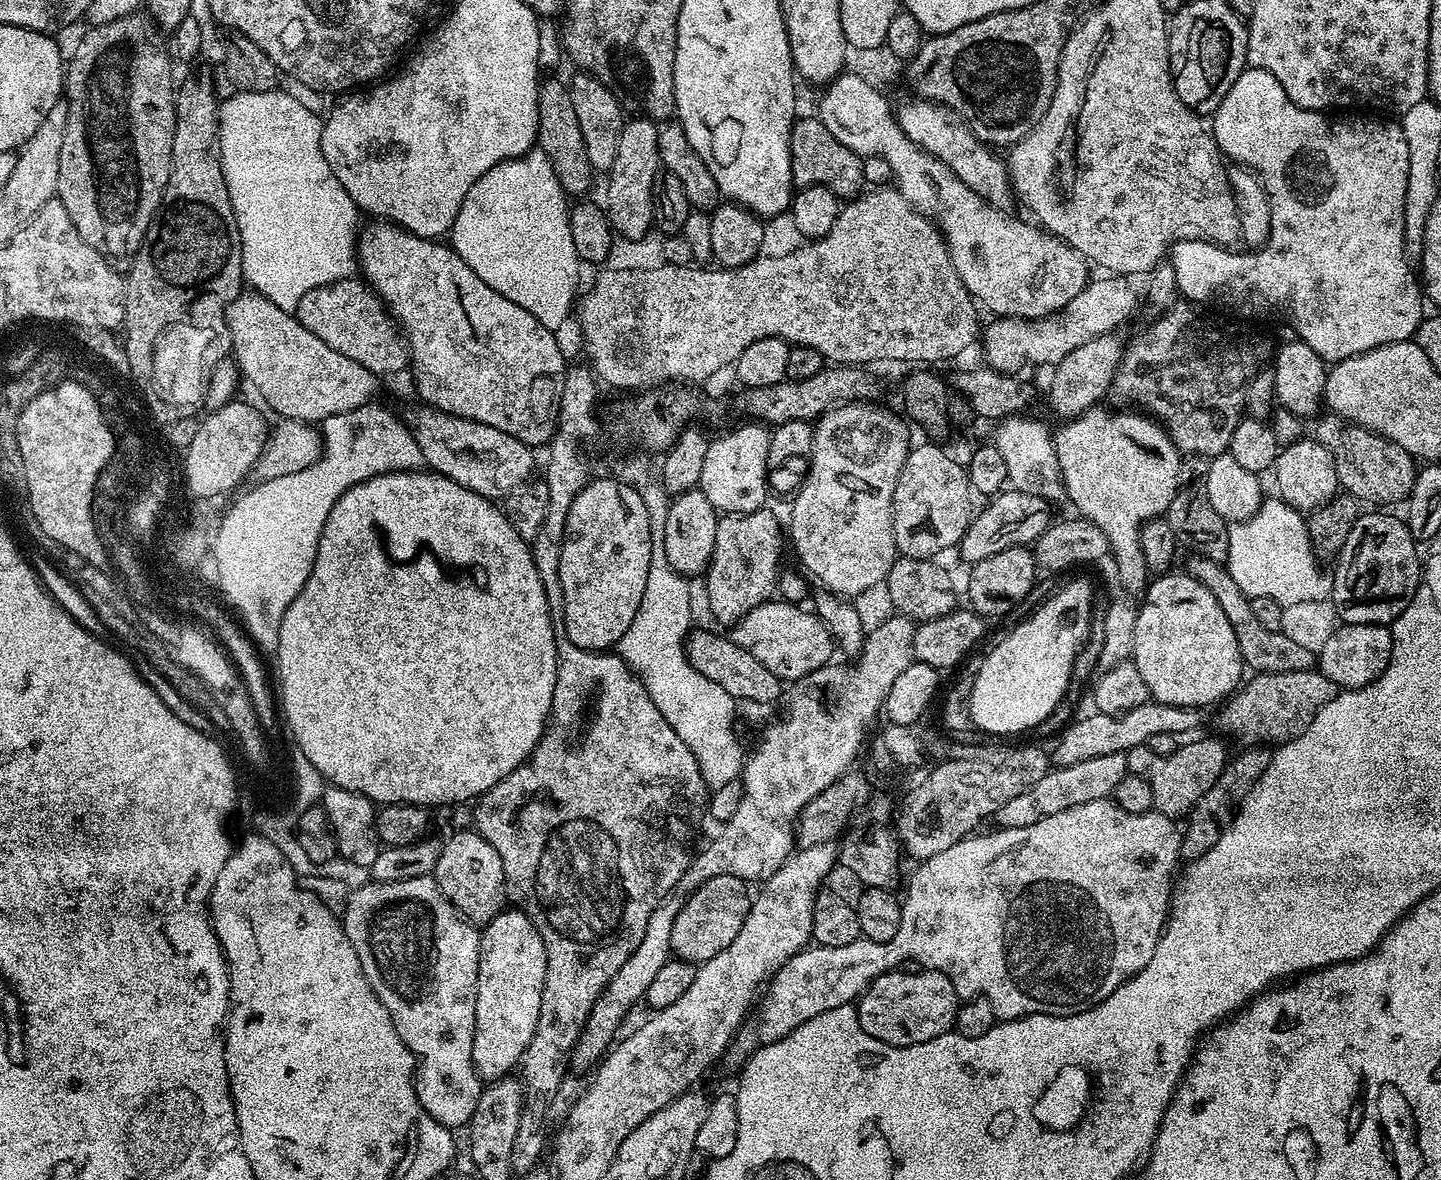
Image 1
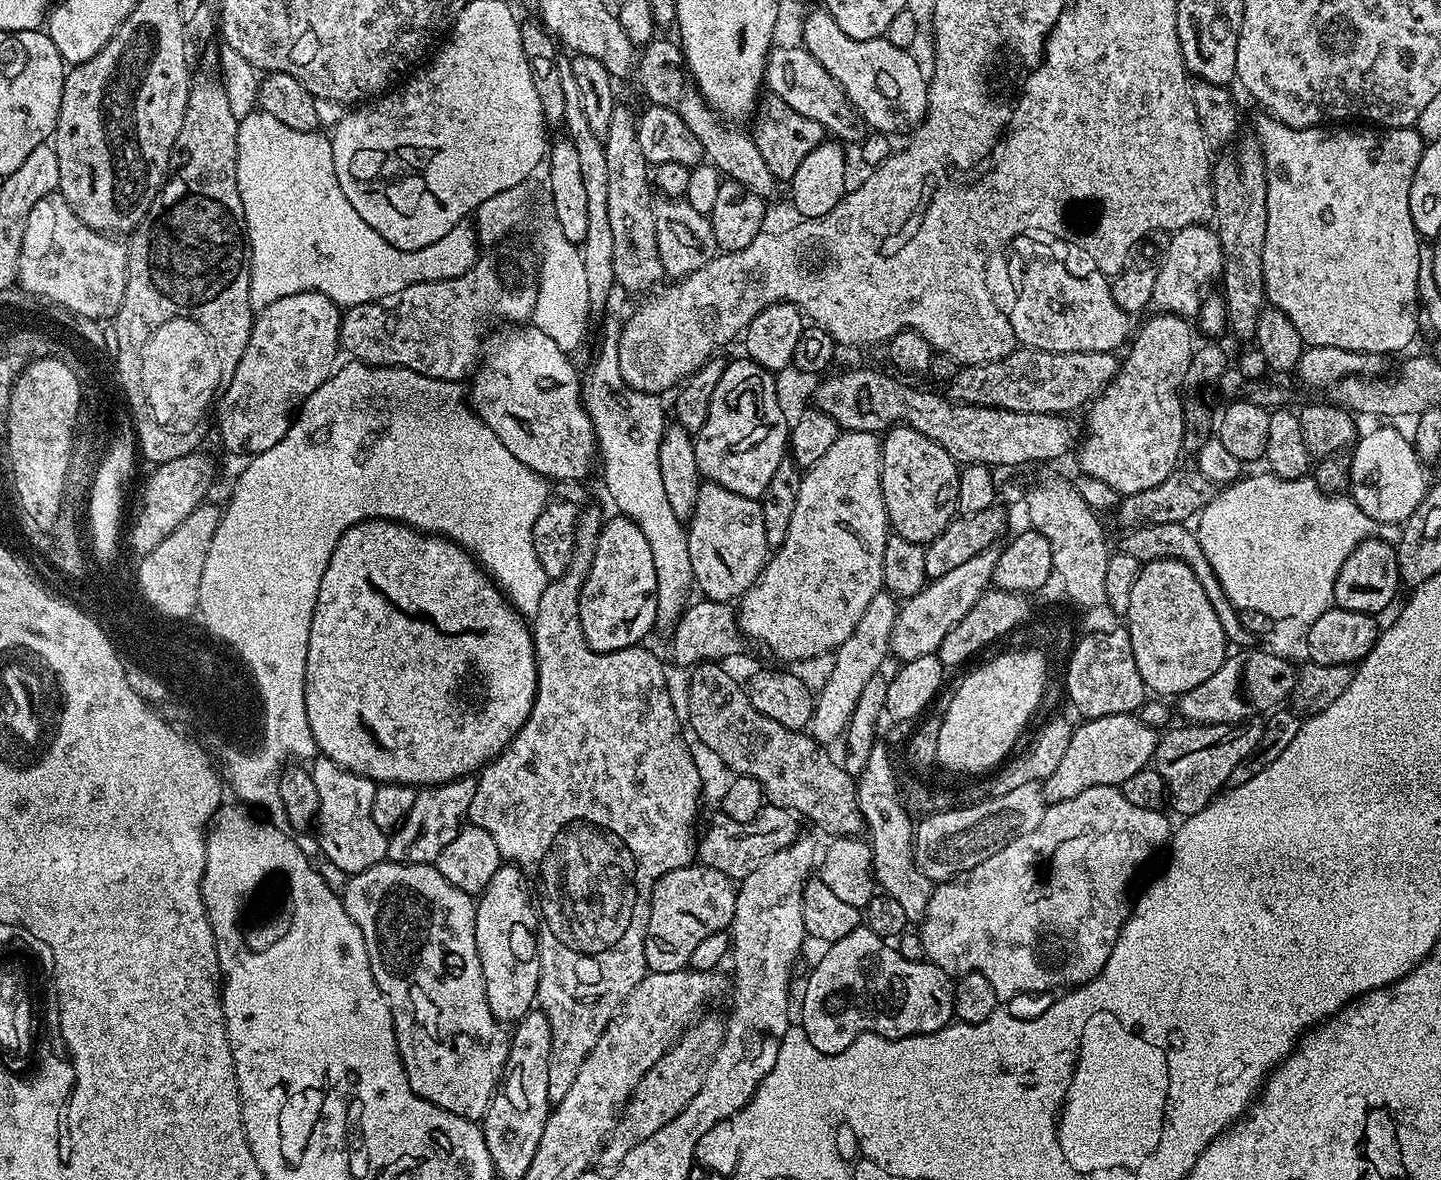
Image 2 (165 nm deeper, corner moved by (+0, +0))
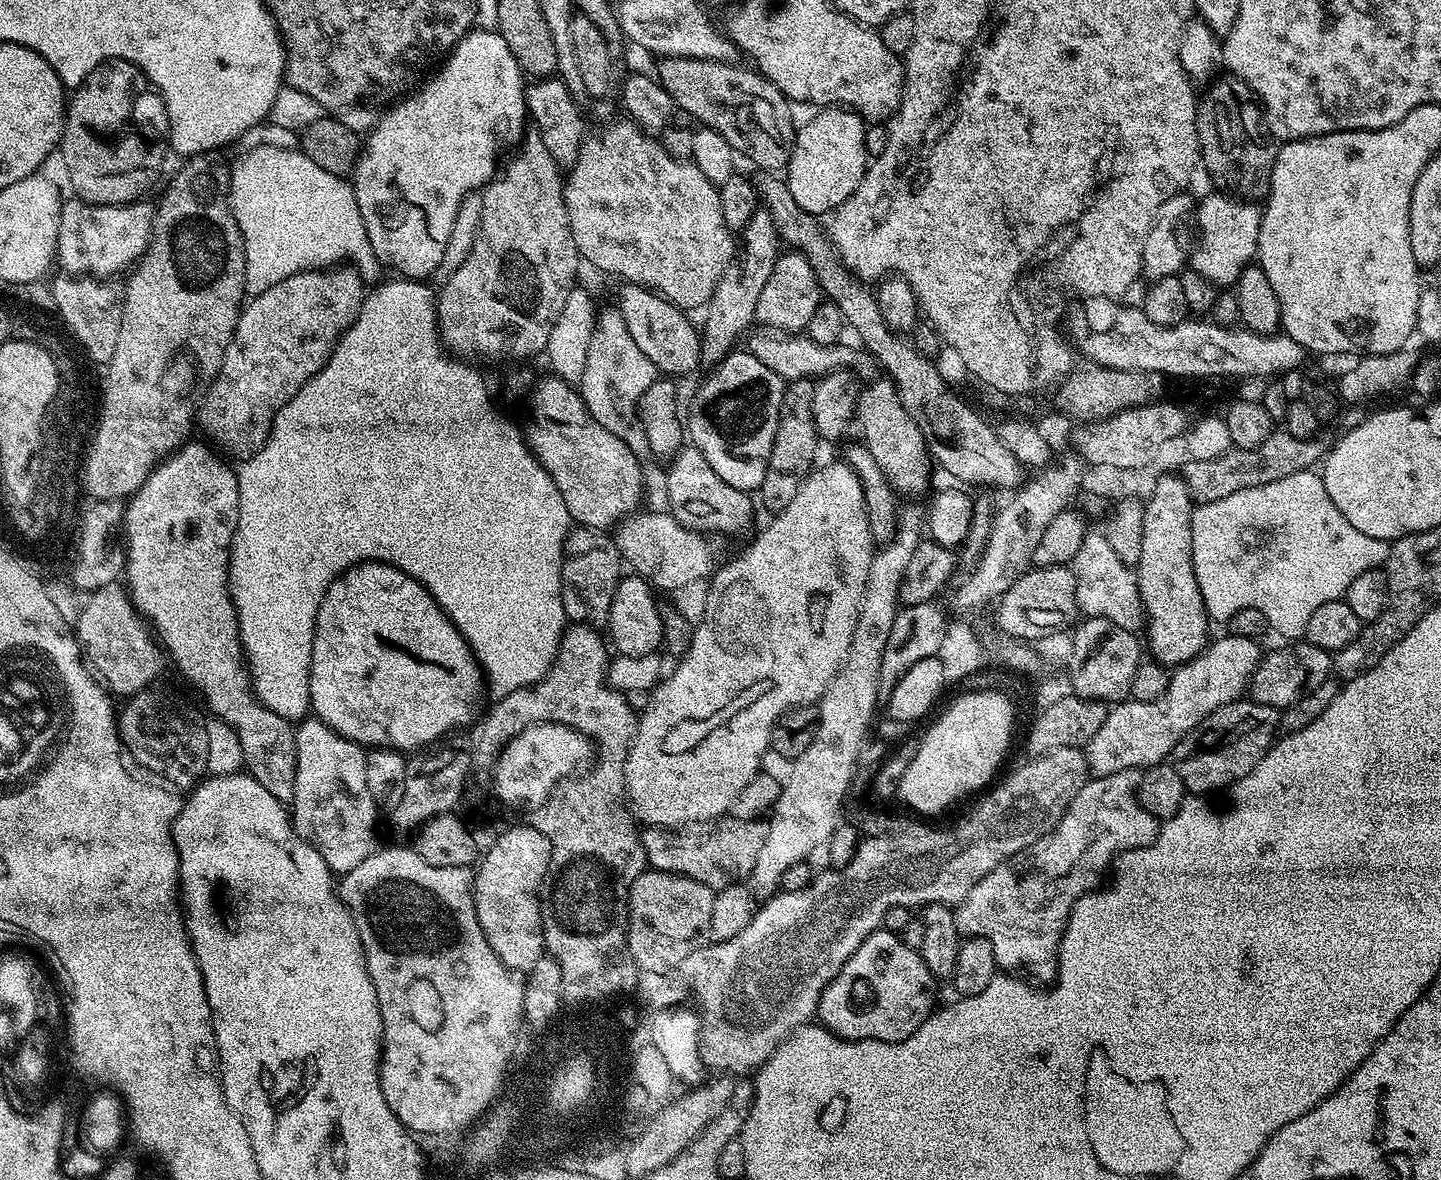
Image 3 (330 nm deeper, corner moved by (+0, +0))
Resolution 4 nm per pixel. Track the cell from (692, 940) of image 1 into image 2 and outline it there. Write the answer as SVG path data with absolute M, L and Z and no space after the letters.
M693 862L679 868L670 870L658 882L652 891L650 902L650 922L646 926L646 962L649 972L673 972L679 968L688 968L690 965L690 954L694 954L695 948L710 934L725 931L731 925L736 909L737 885L722 870L714 870L708 864Z

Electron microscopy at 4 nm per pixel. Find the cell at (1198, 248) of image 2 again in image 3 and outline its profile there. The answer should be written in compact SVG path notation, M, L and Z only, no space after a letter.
M1219 190L1195 205L1198 243L1192 249L1190 268L1215 286L1232 286L1242 270L1257 259L1262 231L1262 212L1255 203Z

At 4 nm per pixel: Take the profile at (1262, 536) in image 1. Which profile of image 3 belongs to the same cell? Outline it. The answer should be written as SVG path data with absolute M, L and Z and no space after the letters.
M1316 470L1290 474L1290 478L1278 478L1278 482L1266 482L1266 486L1238 490L1226 498L1218 498L1218 502L1200 504L1192 514L1194 574L1198 578L1198 590L1202 590L1202 602L1206 606L1209 617L1213 621L1226 622L1231 616L1238 614L1238 610L1246 610L1247 608L1262 610L1262 614L1266 614L1268 619L1269 629L1277 637L1283 638L1285 636L1283 639L1288 642L1299 641L1304 636L1306 622L1310 622L1314 610L1318 610L1318 606L1322 606L1322 602L1334 602L1341 599L1347 592L1350 582L1354 582L1354 578L1358 578L1358 574L1362 574L1367 568L1380 568L1387 565L1389 547L1389 541L1370 538L1366 534L1362 534L1362 530L1358 530L1346 519L1346 514L1342 514L1342 510L1338 510L1338 506L1334 506L1334 502L1330 502L1330 494L1326 494L1323 475Z

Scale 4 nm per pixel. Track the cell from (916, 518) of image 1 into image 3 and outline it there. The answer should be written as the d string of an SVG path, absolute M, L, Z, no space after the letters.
M873 379L860 389L860 397L856 399L858 432L860 428L861 434L864 435L861 436L862 443L870 450L870 454L874 454L874 462L882 466L893 490L898 494L913 492L914 495L920 496L927 490L928 483L932 480L932 468L934 469L928 441L924 439L922 430L902 402L896 385L891 379L880 379Z

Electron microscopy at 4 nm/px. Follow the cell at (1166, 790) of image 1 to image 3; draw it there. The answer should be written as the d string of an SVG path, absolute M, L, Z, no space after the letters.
M1241 698L1214 710L1214 714L1198 722L1198 726L1187 732L1178 742L1178 746L1174 746L1170 757L1170 762L1174 770L1178 770L1178 778L1182 778L1185 789L1192 794L1212 794L1208 792L1216 792L1219 788L1227 790L1242 778L1246 778L1246 774L1250 774L1250 770L1258 766L1258 762L1277 739L1280 714L1281 709L1258 704L1251 698Z

